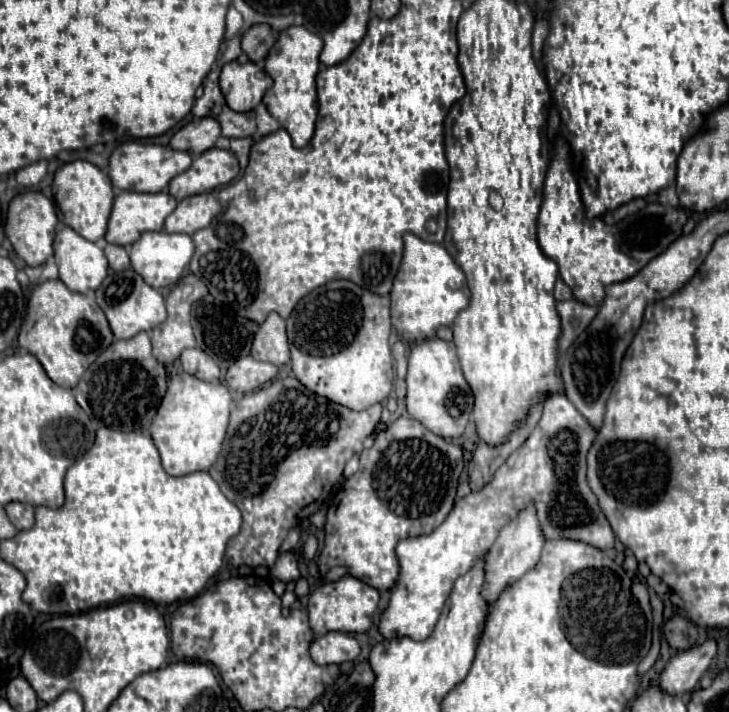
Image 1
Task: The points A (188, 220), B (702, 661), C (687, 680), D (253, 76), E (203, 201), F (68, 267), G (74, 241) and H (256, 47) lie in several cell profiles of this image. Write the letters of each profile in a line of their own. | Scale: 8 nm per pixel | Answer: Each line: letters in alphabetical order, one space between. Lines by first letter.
A E
B C
D
F G
H

